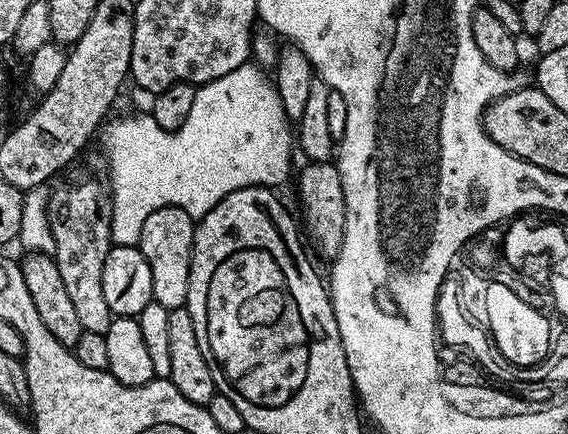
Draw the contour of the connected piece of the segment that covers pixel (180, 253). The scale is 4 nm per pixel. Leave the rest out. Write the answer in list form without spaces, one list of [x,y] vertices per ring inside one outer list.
[[[169,205],[160,211],[152,211],[148,219],[144,219],[144,231],[140,235],[137,248],[142,250],[144,259],[152,271],[152,300],[160,303],[165,309],[180,309],[185,306],[188,299],[188,283],[190,282],[190,260],[194,254],[195,218],[188,215],[188,211],[177,209]]]

